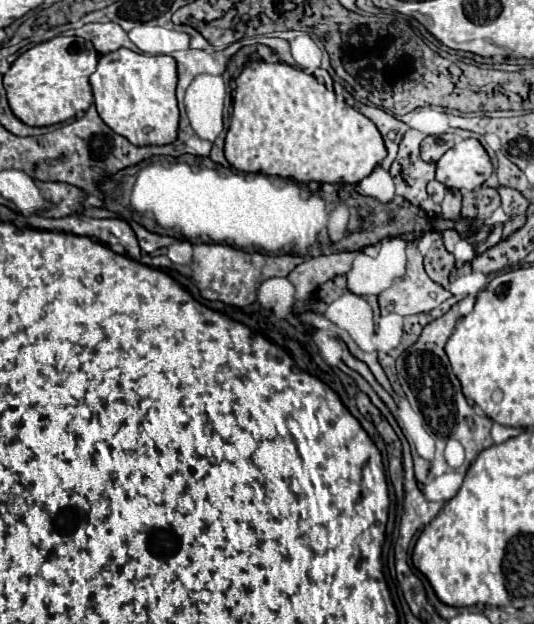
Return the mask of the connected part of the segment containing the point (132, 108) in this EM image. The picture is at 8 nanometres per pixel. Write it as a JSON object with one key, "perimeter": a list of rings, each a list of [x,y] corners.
{"perimeter":[[[128,48],[100,56],[98,68],[90,76],[98,116],[136,146],[164,146],[176,140],[180,126],[176,82],[178,68],[172,56],[148,56]]]}

